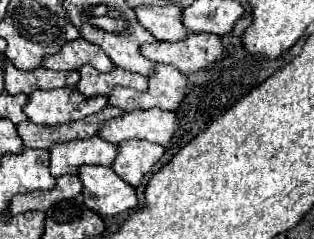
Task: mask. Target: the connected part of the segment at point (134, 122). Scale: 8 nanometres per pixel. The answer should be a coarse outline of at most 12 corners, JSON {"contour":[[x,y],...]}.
{"contour":[[130,111],[110,119],[100,137],[114,145],[144,139],[170,145],[172,111]]}

